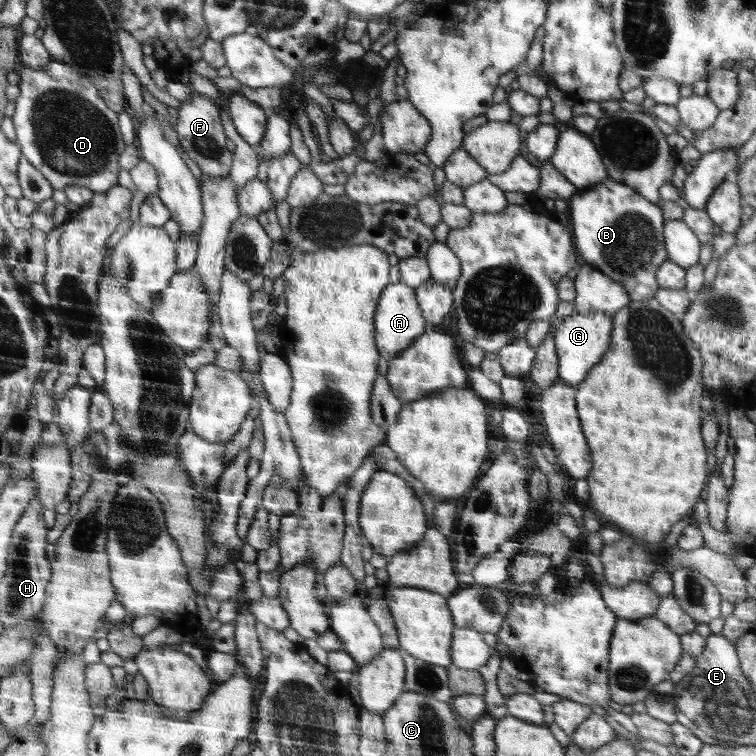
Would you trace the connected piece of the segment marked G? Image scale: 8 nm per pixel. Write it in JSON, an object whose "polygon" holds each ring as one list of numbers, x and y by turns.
{"polygon":[[596,312,571,314,558,317,551,324,555,346,559,357,559,382,575,386,583,382,590,369,600,362,610,346,612,334,612,313]]}

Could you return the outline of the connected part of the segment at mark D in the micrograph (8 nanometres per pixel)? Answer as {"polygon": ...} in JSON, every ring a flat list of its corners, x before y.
{"polygon":[[54,60,42,69,24,67,19,84,21,95,17,98,17,112,12,118,17,138,22,145,24,156,37,166,52,186,66,190,71,186,84,186,93,193,110,191,118,184,119,158,124,152,123,136,118,130,116,112,106,108,99,90,86,76,64,61]]}

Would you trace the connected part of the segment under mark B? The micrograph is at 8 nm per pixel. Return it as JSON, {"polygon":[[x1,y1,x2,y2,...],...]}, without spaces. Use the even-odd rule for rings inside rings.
{"polygon":[[610,177,567,201,582,262,620,281,627,287,632,301,654,298,659,290,658,270,666,262,665,236,662,236,662,226,666,225,660,208,631,185]]}

